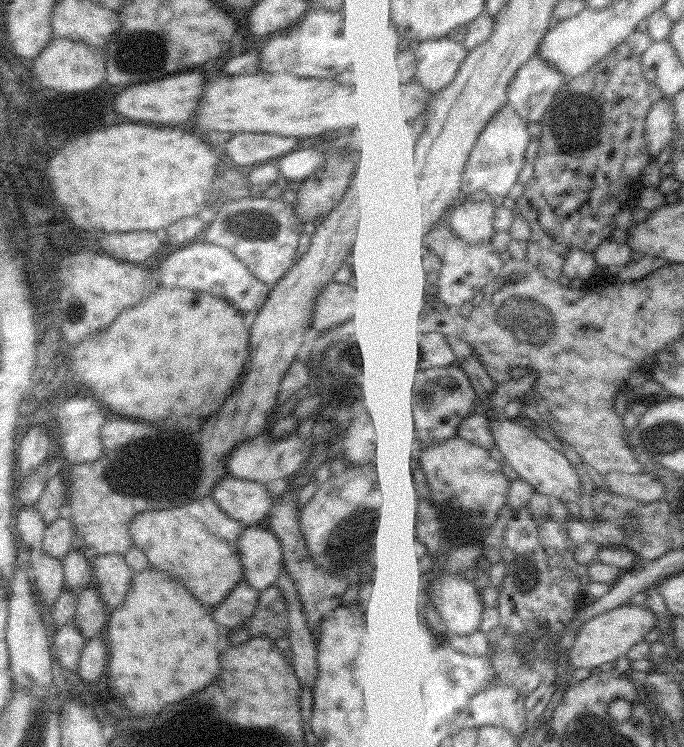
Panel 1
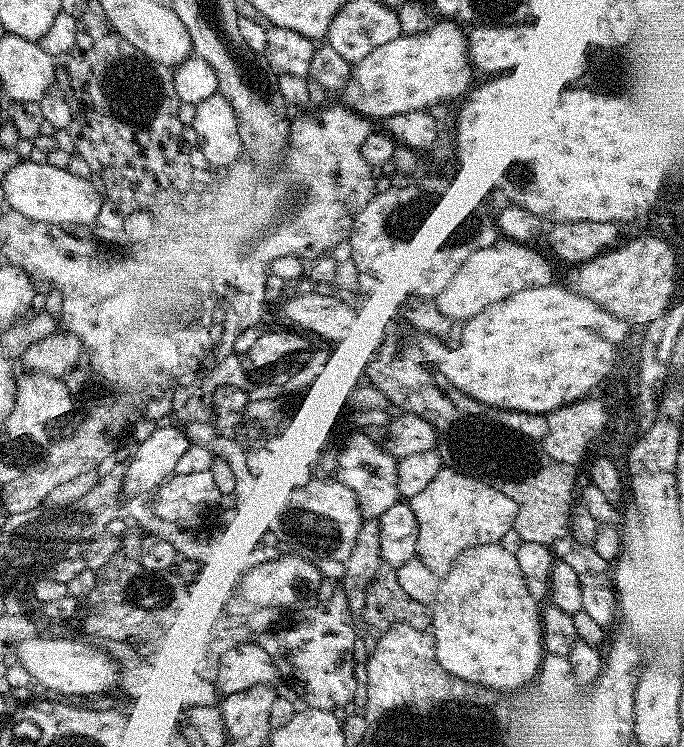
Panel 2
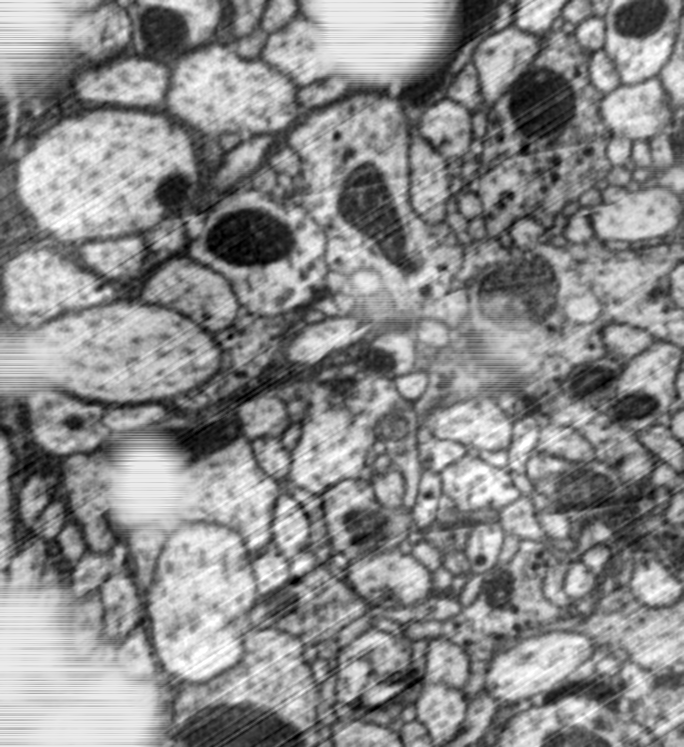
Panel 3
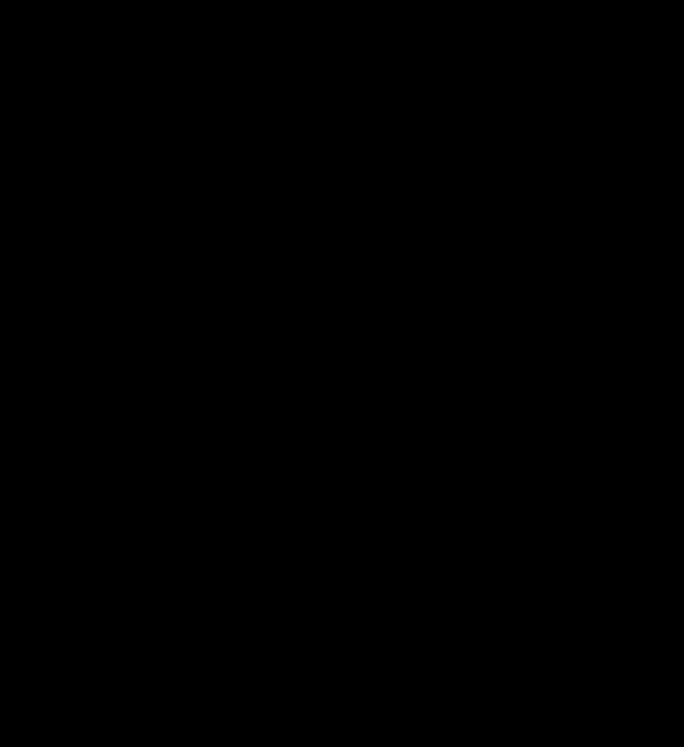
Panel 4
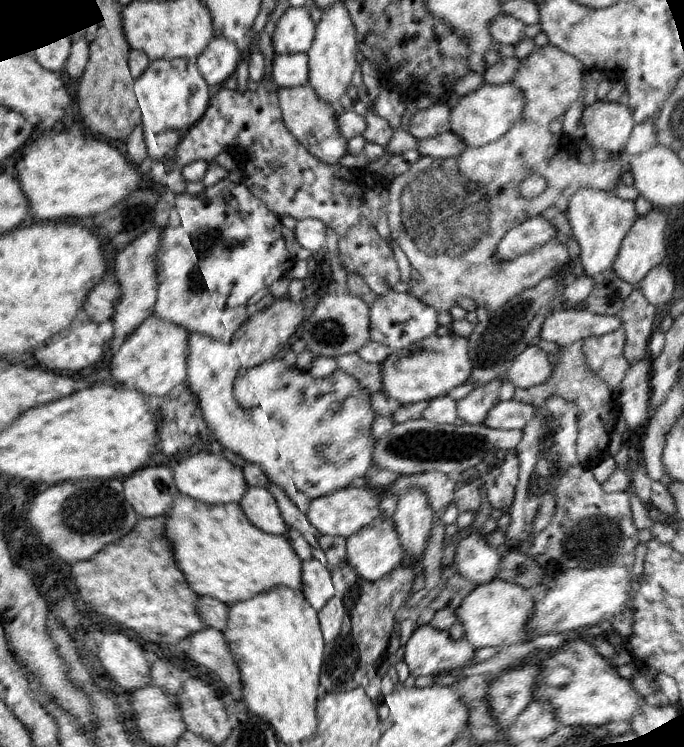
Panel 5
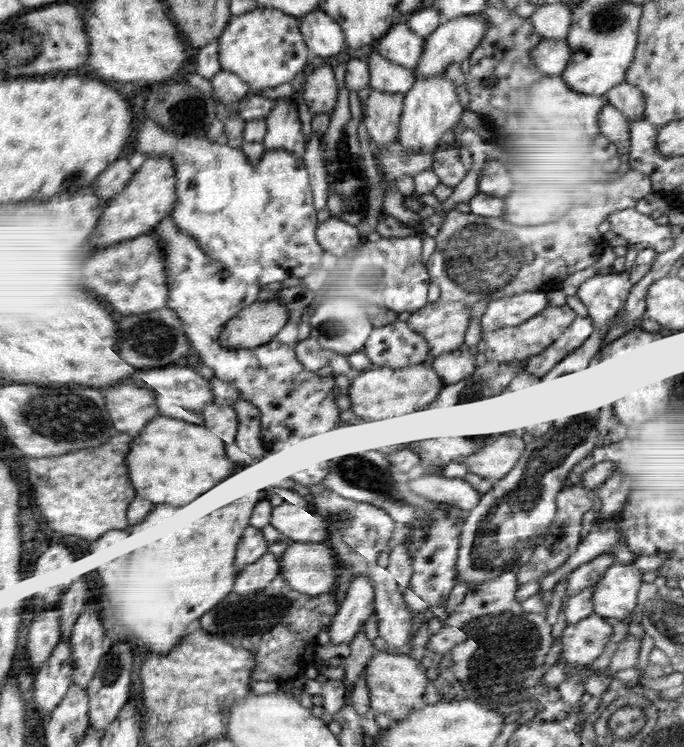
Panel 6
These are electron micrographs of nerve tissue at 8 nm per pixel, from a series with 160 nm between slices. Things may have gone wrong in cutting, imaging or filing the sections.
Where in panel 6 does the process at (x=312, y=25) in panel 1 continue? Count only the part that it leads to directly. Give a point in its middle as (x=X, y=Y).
(x=268, y=48)

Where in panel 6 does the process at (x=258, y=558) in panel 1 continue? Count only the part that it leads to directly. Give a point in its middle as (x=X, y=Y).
(x=252, y=547)

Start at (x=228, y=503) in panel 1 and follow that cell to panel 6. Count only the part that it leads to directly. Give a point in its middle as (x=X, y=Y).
(x=221, y=422)

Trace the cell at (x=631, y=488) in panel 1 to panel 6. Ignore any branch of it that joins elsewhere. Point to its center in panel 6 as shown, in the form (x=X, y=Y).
(x=494, y=461)

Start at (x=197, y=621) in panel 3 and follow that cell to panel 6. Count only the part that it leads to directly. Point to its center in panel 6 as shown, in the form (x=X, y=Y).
(x=181, y=570)

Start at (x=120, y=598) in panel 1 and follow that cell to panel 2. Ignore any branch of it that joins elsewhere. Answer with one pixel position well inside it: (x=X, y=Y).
(x=534, y=561)

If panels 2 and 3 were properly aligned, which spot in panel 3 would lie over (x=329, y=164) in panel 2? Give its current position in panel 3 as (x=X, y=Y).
(x=344, y=175)

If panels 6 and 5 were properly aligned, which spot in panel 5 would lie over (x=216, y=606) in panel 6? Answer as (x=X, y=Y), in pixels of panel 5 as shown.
(x=315, y=665)

